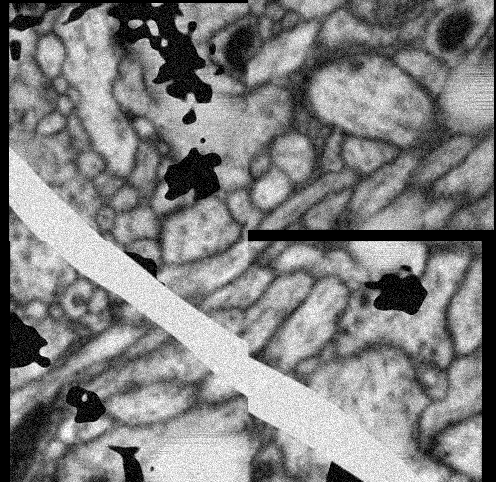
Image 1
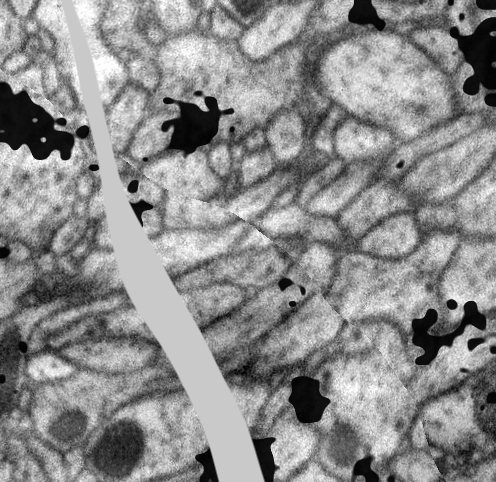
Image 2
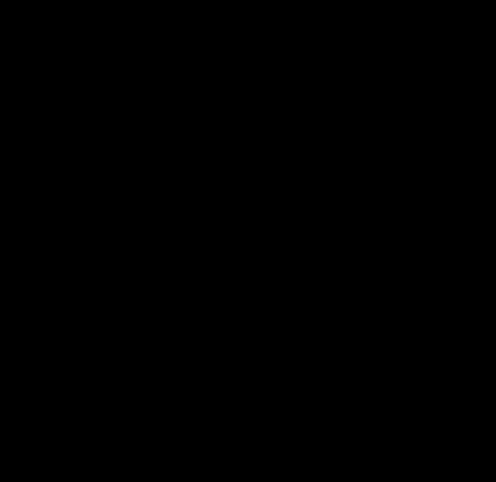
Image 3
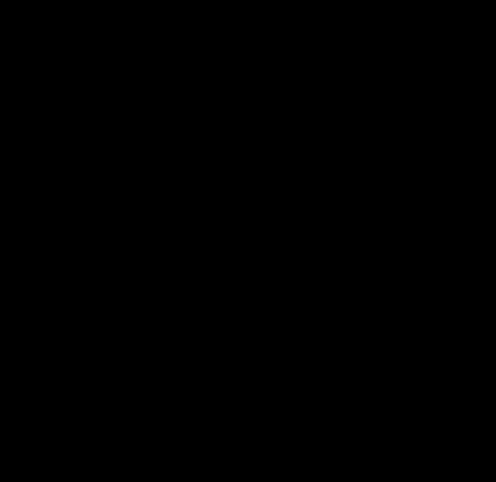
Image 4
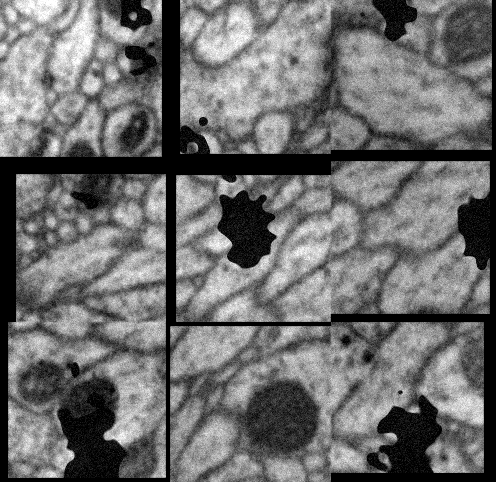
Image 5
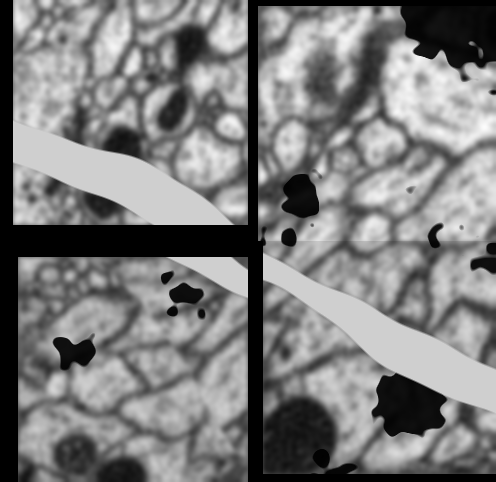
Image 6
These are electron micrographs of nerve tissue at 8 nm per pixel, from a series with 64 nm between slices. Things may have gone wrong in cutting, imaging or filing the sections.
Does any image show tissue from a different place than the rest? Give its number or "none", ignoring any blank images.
none

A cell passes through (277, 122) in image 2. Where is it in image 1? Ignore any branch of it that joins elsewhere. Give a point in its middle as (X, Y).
(293, 152)

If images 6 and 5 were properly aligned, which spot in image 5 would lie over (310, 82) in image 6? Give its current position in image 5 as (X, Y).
(295, 73)

